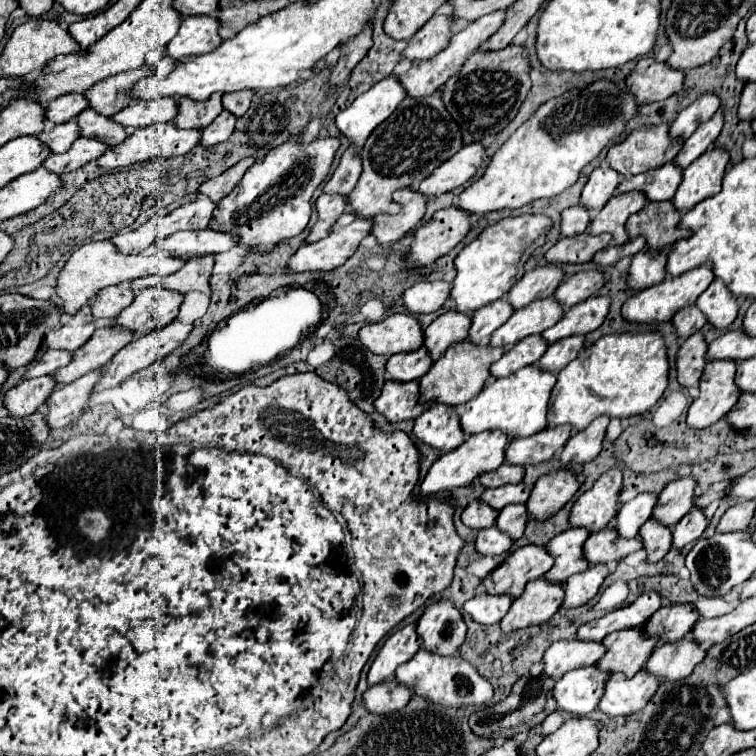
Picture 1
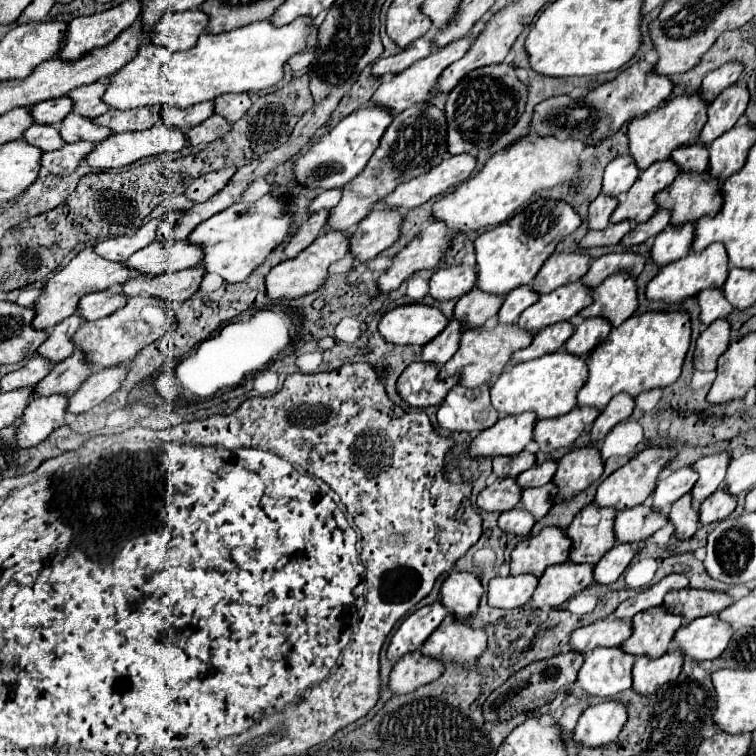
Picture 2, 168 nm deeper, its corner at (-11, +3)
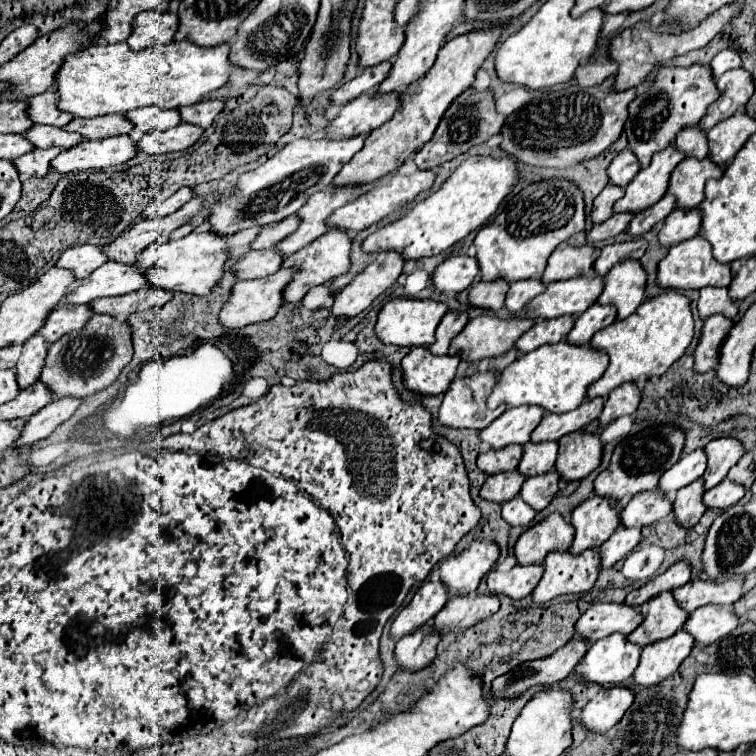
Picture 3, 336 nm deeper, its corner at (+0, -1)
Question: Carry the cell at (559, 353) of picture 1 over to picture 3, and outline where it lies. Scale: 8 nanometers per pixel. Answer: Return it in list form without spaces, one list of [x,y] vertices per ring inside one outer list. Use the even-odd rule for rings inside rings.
[[[594,302],[584,314],[576,318],[574,328],[568,334],[568,340],[570,344],[588,344],[598,330],[610,326],[614,320],[616,320],[616,308],[612,308],[612,304],[602,306]]]

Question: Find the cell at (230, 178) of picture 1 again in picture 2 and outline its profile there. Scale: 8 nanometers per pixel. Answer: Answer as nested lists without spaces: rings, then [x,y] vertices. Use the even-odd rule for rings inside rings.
[[[229,166],[229,168],[221,168],[221,170],[215,170],[215,172],[209,172],[205,176],[199,176],[195,178],[189,188],[185,190],[185,194],[193,200],[193,202],[203,202],[203,200],[209,200],[211,196],[215,196],[215,192],[223,190],[227,186],[227,180],[231,180],[231,176],[237,172],[235,166]]]

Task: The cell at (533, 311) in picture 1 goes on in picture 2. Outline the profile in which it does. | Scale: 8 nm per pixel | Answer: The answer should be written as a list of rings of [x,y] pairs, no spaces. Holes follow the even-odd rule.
[[[571,282],[553,290],[551,294],[541,296],[535,304],[531,304],[517,320],[517,326],[527,332],[539,332],[545,326],[571,320],[585,306],[591,304],[589,288],[581,282]]]

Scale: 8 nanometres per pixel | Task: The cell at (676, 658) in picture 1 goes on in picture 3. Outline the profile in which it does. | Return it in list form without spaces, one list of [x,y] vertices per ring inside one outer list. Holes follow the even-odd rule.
[[[708,604],[696,608],[690,614],[688,622],[684,624],[684,630],[688,630],[698,644],[708,646],[718,638],[726,636],[728,632],[732,632],[736,626],[738,626],[738,616],[732,606]]]

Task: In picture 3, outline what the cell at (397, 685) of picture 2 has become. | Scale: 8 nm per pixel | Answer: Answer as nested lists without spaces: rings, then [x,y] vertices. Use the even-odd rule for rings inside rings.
[[[430,620],[430,624],[422,624],[416,632],[402,636],[396,642],[396,658],[404,670],[424,668],[434,660],[438,642],[440,636],[432,632],[432,620]]]

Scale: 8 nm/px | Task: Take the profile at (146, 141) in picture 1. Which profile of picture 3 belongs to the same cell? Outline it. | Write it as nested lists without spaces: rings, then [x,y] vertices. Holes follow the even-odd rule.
[[[114,136],[104,140],[82,140],[74,148],[60,152],[52,160],[52,170],[76,172],[76,170],[100,170],[116,164],[124,164],[138,154],[130,136]]]

